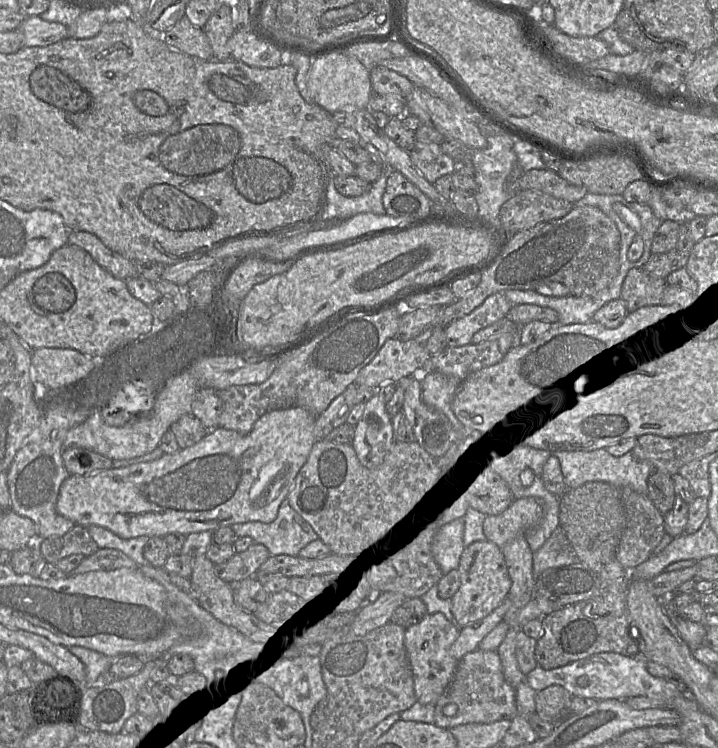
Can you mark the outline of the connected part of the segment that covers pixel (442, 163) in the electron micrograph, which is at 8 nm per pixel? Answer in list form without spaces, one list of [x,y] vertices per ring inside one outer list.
[[[416,140],[409,155],[418,171],[432,184],[441,176],[455,172],[453,159],[442,152],[439,144]]]

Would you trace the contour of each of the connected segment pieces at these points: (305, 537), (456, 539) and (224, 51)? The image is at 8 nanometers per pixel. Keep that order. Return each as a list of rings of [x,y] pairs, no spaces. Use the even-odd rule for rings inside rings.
[[[287,498],[273,522],[249,521],[233,524],[231,528],[238,537],[249,536],[264,545],[270,555],[298,556],[303,547],[319,539],[310,524],[289,505]]]
[[[441,513],[441,529],[435,538],[433,554],[443,574],[458,569],[461,555],[465,549],[463,538],[464,517],[443,525]]]
[[[222,4],[218,6],[202,29],[212,47],[213,59],[230,59],[229,39],[235,32],[230,5]]]

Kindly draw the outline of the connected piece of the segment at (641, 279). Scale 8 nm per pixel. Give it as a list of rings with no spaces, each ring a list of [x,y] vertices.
[[[632,268],[624,279],[621,299],[628,313],[660,306],[666,287],[665,279],[649,275],[643,268]]]

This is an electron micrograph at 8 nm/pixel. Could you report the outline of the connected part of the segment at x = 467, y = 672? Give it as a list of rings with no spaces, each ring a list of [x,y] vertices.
[[[477,649],[464,655],[457,665],[453,680],[435,705],[434,724],[450,729],[469,723],[488,724],[512,719],[518,714],[516,688],[505,679],[497,651]]]

